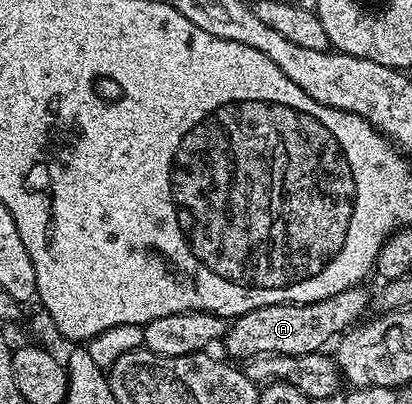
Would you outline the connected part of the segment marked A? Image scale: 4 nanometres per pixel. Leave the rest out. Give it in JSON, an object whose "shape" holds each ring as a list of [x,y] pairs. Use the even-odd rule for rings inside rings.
{"shape":[[[353,286],[336,296],[328,296],[328,300],[268,304],[247,314],[239,314],[229,323],[224,337],[226,350],[231,354],[229,357],[245,360],[261,354],[317,354],[325,347],[322,346],[325,342],[333,343],[363,317],[361,314],[366,305],[372,302],[371,295],[369,298],[364,291],[362,286]]]}

